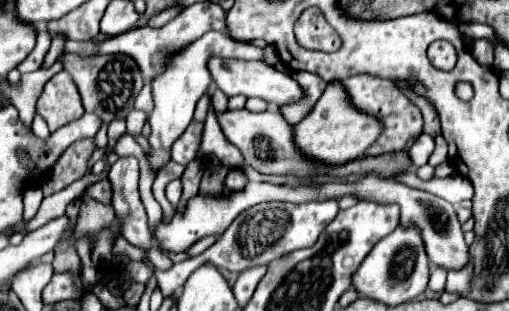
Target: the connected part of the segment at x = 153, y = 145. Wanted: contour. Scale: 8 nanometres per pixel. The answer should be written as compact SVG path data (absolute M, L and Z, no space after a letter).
M209 31L195 43L187 45L185 49L175 53L171 61L167 63L167 69L151 83L153 85L153 99L155 99L155 109L149 117L151 125L151 135L149 135L149 151L147 161L149 167L157 173L161 171L169 161L171 161L171 143L183 135L187 125L193 119L193 111L197 101L203 97L211 83L211 75L207 71L207 59L219 55L219 57L241 57L241 59L263 59L263 49L249 45L249 43L237 43L223 35L221 31Z

